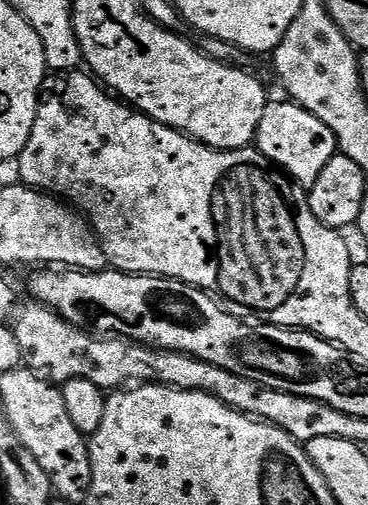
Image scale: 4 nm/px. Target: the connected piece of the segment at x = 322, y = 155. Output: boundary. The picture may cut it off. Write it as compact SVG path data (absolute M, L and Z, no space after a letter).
M270 102L266 106L262 122L258 122L254 147L271 164L275 164L281 172L291 177L299 187L307 190L314 186L314 181L318 174L322 174L326 162L337 156L336 139L330 126L314 118L314 114L310 114L298 104L283 103Z

